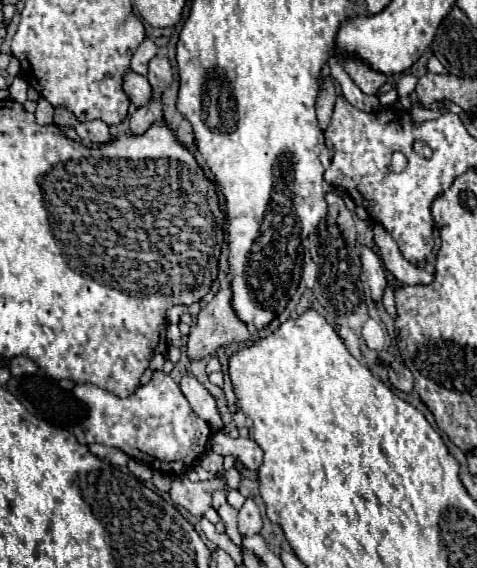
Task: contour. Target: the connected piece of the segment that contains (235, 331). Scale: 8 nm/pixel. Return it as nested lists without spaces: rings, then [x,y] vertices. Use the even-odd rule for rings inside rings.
[[[228,282],[218,290],[214,300],[200,310],[198,324],[188,336],[188,356],[190,360],[206,358],[224,344],[244,342],[248,338],[250,334],[246,324],[232,308],[232,290]]]

